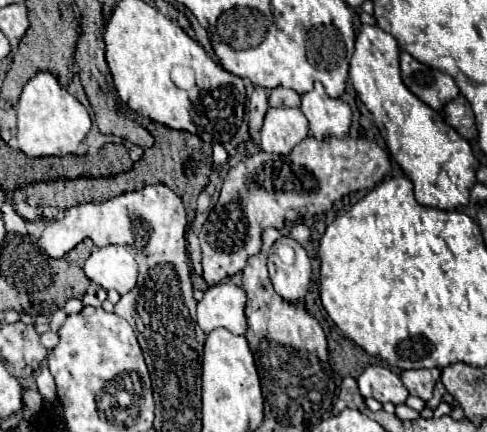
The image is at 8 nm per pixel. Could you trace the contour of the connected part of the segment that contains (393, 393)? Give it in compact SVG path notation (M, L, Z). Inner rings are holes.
M368 365L362 375L358 377L358 387L360 387L360 393L364 397L374 397L376 401L380 403L394 403L394 405L402 405L408 397L408 389L404 387L404 383L400 381L400 377L396 373L392 373L388 367L382 367L382 365Z

